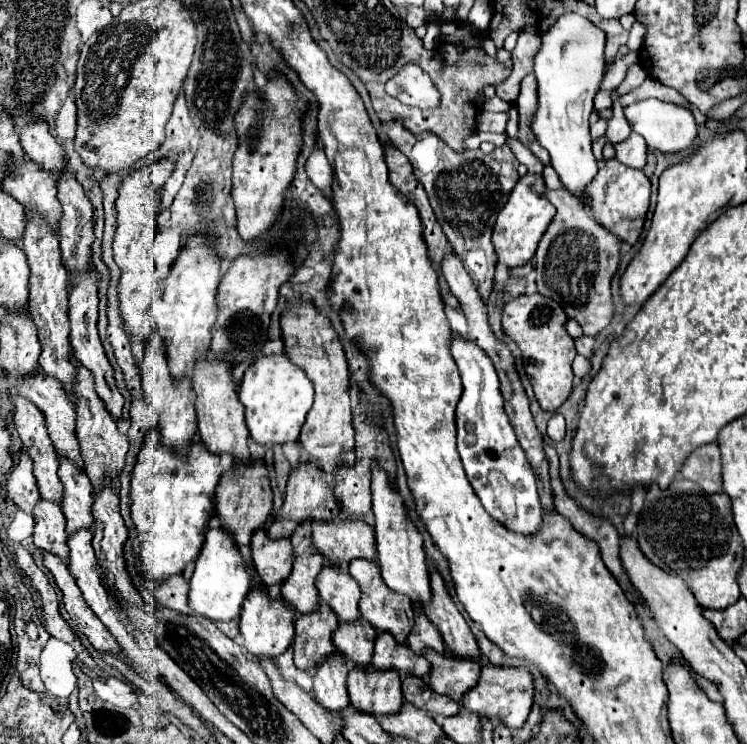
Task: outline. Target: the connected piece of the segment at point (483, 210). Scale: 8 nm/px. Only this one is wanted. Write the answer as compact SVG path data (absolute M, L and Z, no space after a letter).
M387 121L385 127L391 143L411 161L415 177L423 183L437 221L443 227L443 233L453 245L455 253L463 257L463 265L471 273L479 289L479 297L483 299L483 303L487 303L489 293L493 289L493 273L497 265L495 249L491 245L491 231L499 209L507 203L507 197L519 179L519 163L513 151L503 145L495 147L491 153L483 153L479 149L455 153L439 137L431 133L427 133L425 137L413 135L411 131L403 129L399 121Z

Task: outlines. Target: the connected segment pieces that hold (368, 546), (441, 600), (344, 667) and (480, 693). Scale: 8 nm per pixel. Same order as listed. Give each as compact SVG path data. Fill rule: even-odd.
M323 521L323 525L313 525L313 541L333 565L355 557L375 561L375 535L367 521Z
M431 569L431 593L433 593L431 601L427 601L423 609L425 609L425 615L431 619L431 623L439 627L449 653L459 657L479 659L479 645L467 621L463 619L457 605L453 603L445 587L445 581L437 569Z
M339 653L329 655L329 661L323 661L313 675L313 695L315 699L327 707L331 713L339 713L343 707L349 705L347 697L347 675L349 665L339 657Z
M485 665L481 671L481 677L475 685L475 689L467 691L467 697L463 697L463 705L473 711L475 715L499 715L499 719L507 727L521 727L527 721L527 715L533 705L533 677L527 667L503 667L503 665Z

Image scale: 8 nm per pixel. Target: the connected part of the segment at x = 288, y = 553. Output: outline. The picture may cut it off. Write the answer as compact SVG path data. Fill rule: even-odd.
M263 527L253 533L251 551L253 551L253 565L267 587L277 587L289 577L293 565L291 539L271 541Z

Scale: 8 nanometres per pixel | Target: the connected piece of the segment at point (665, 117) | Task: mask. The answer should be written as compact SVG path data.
M647 99L641 103L629 105L623 111L630 125L633 125L632 130L643 135L649 149L659 149L663 153L685 151L687 147L691 147L697 135L697 123L693 115L685 107L679 107L673 103L663 103L659 99Z

